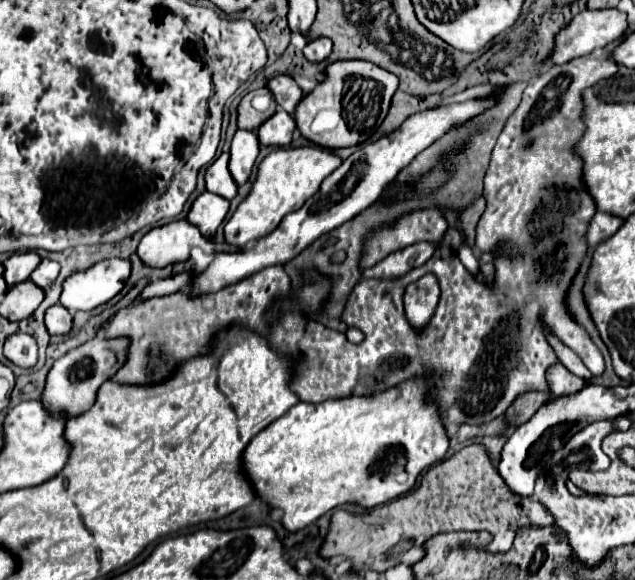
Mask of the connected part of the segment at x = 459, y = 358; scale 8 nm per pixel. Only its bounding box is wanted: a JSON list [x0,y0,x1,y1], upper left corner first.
[272,58,618,425]

